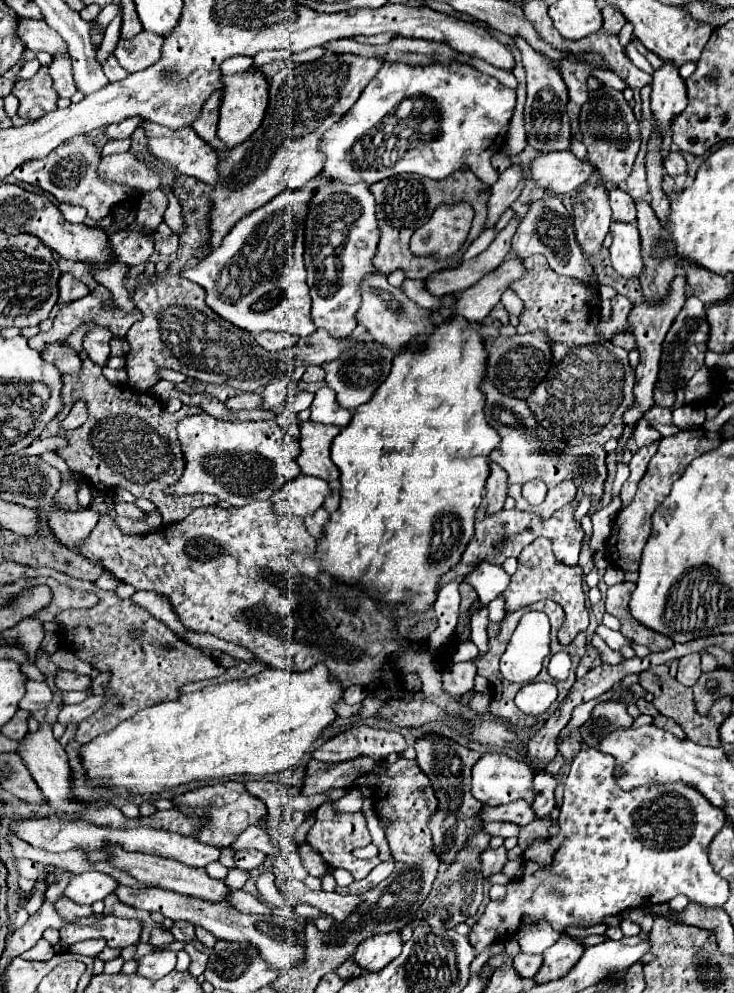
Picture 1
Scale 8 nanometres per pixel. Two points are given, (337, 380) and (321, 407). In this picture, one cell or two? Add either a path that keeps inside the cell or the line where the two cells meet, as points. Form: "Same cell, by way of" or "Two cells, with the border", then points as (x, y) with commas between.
Two cells, with the border (327, 386), (329, 386), (333, 391), (335, 391), (337, 401), (341, 404), (341, 407), (347, 408), (348, 410), (351, 410), (353, 412)

